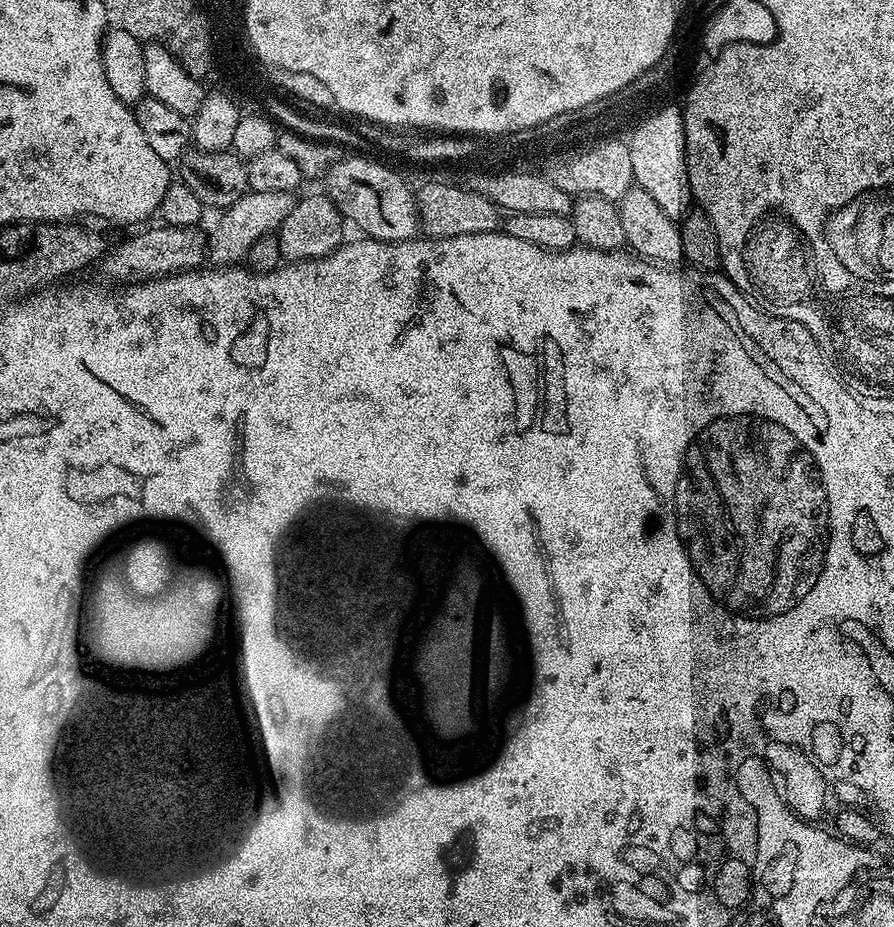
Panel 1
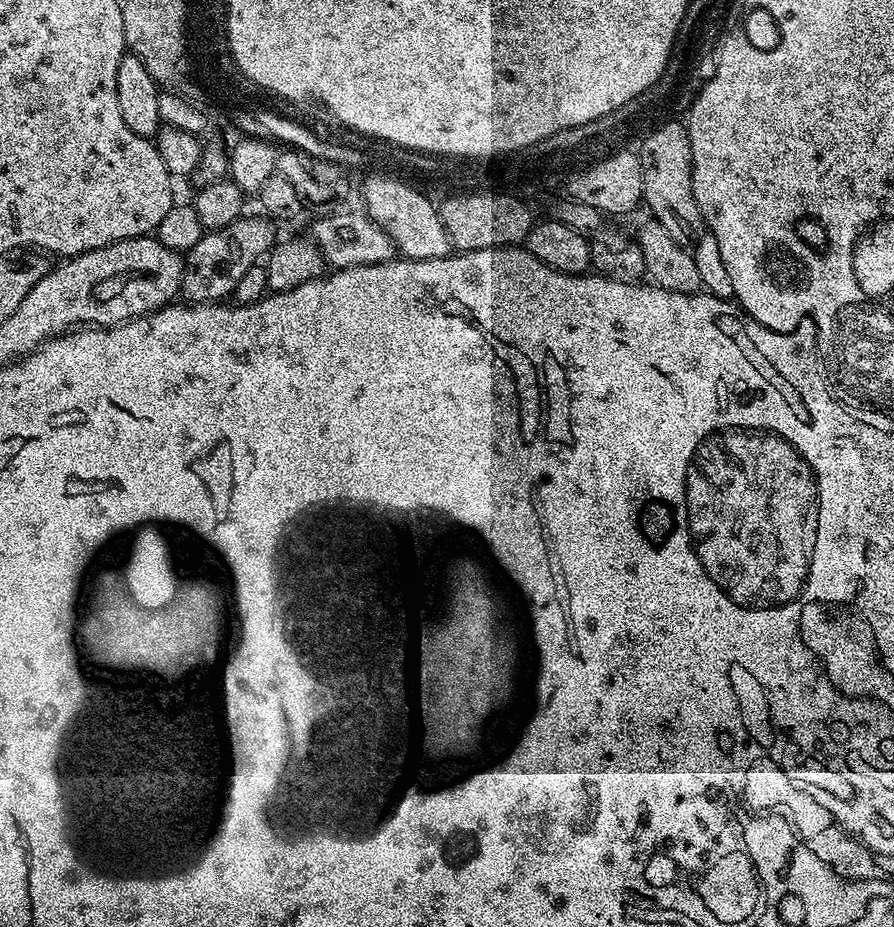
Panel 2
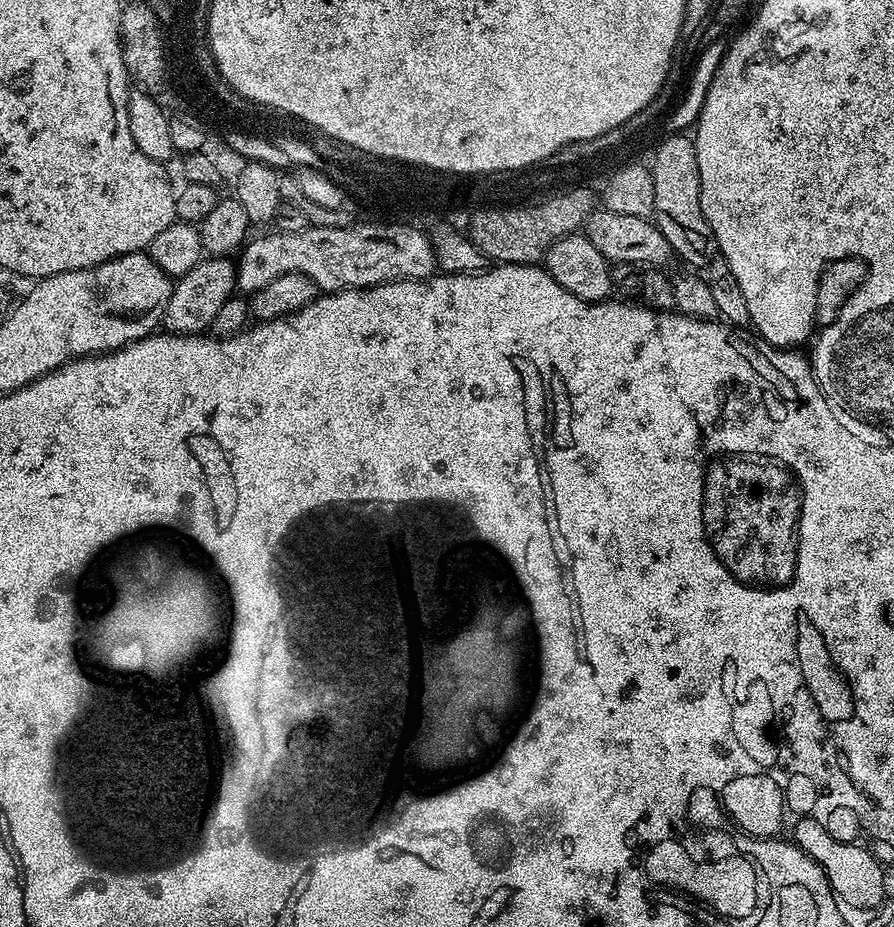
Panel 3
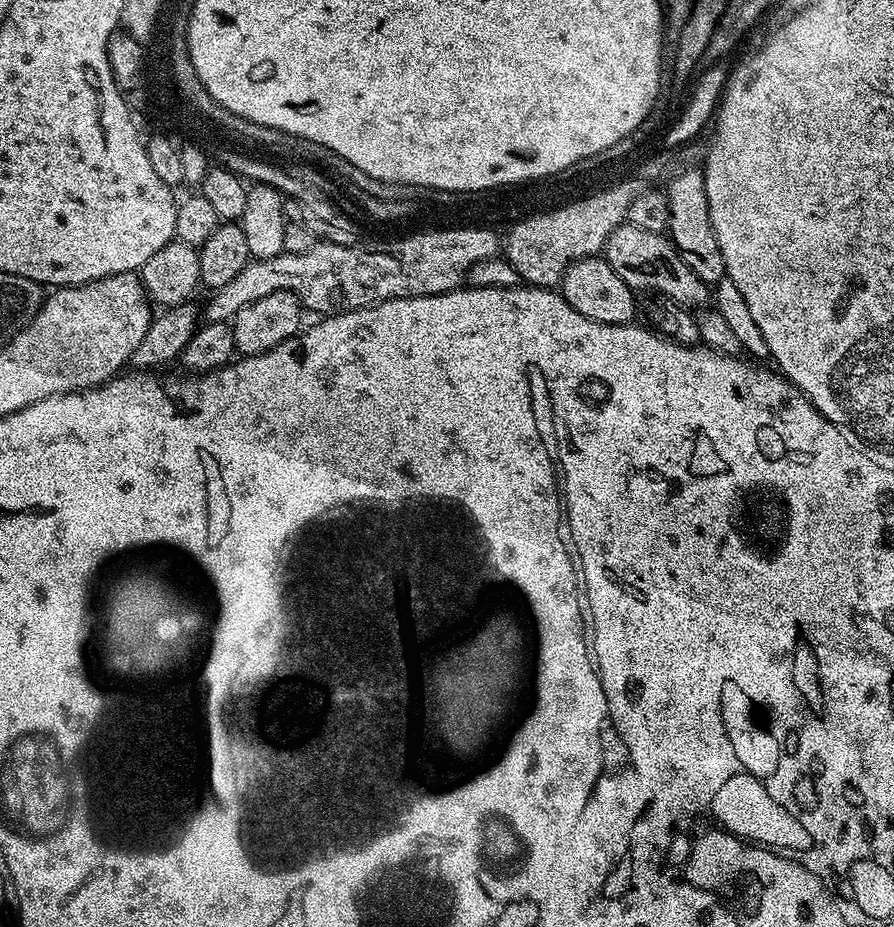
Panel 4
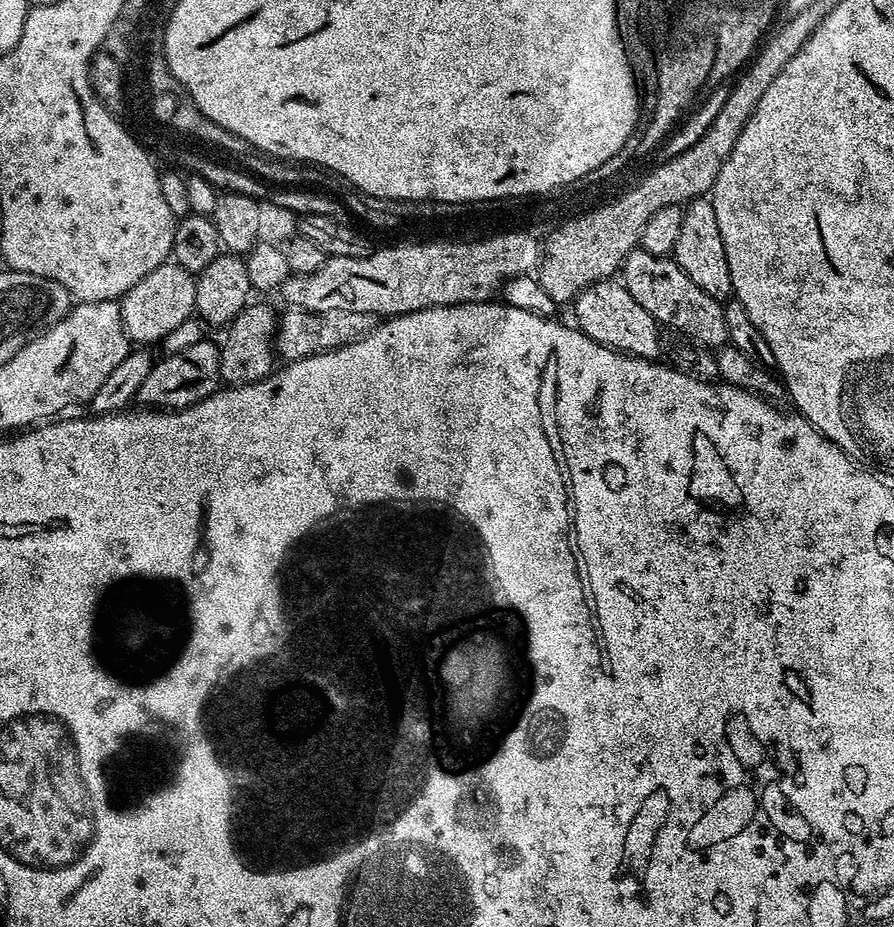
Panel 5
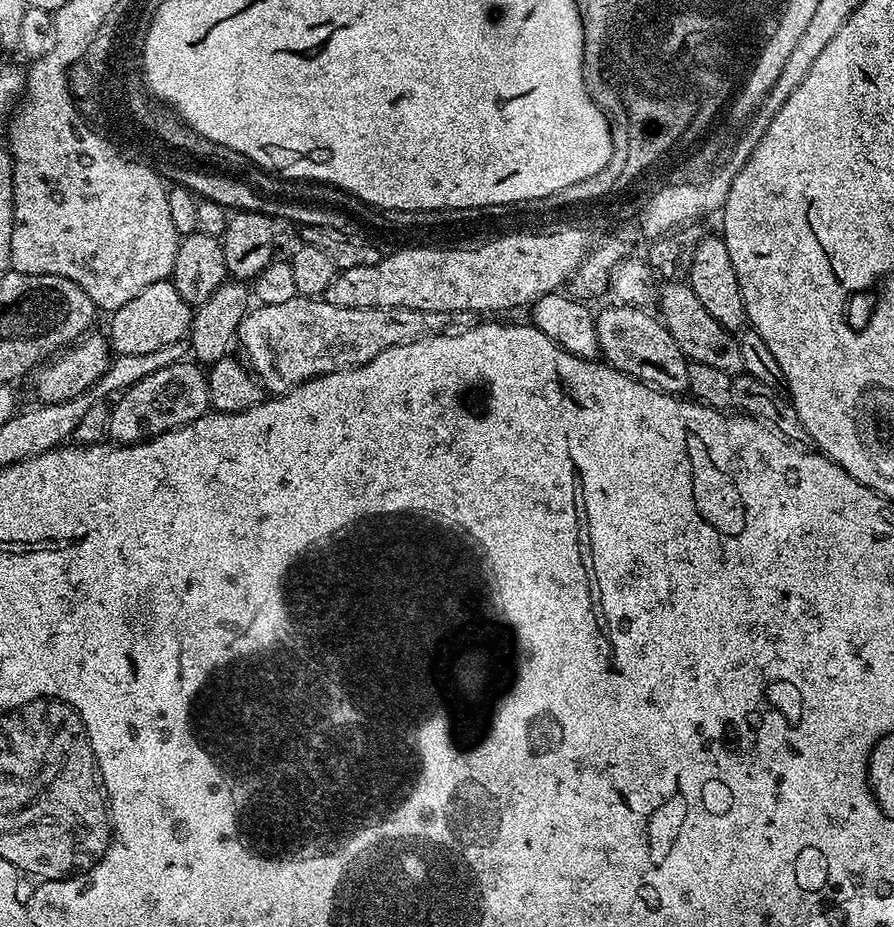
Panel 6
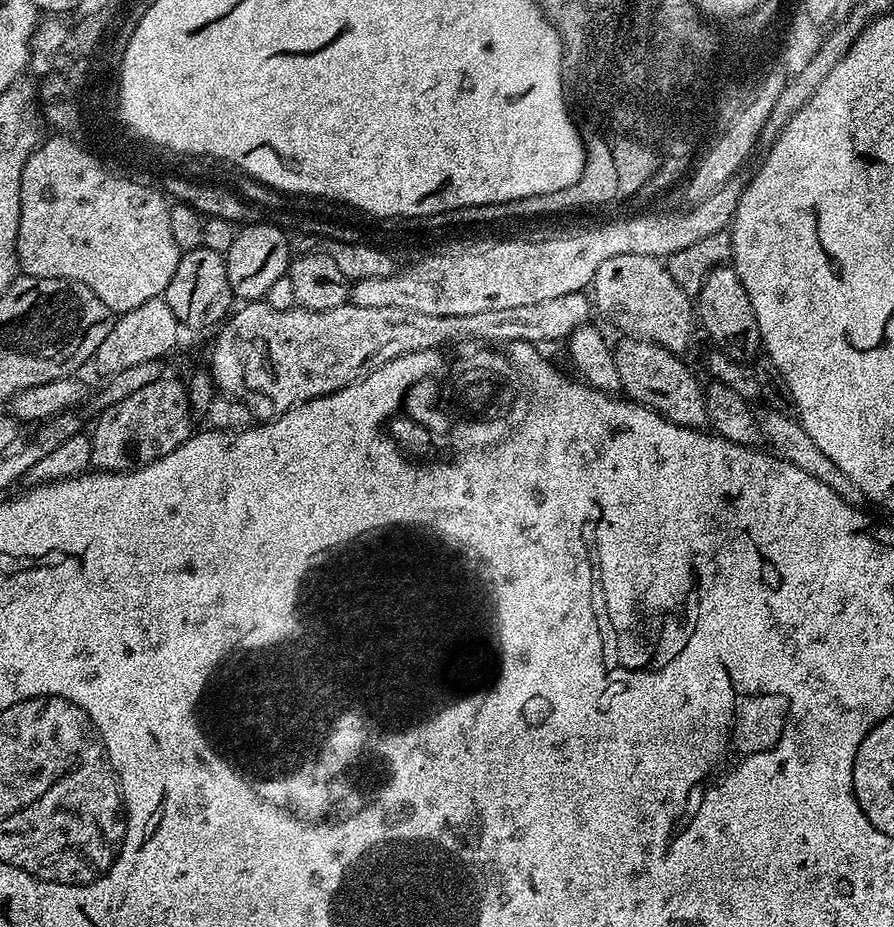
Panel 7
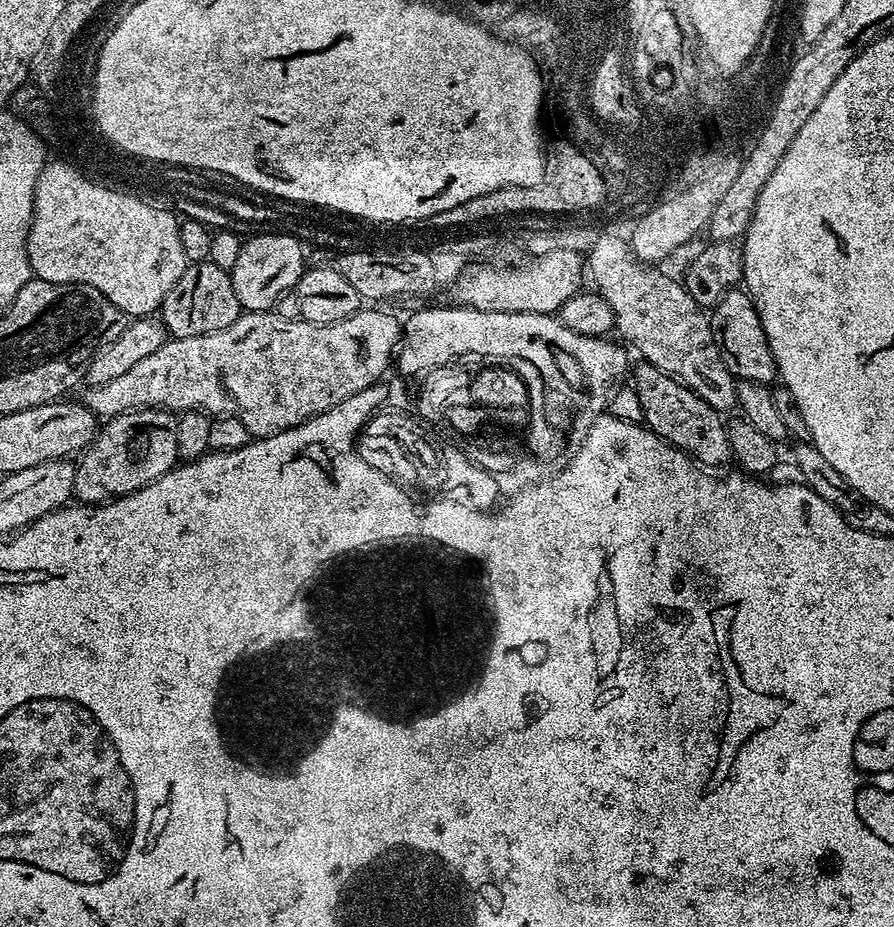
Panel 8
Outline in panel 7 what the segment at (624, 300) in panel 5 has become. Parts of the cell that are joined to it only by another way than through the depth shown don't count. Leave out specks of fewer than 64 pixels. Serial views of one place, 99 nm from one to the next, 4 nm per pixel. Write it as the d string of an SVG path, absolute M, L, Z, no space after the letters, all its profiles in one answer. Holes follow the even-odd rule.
M624 338L614 348L616 365L622 385L622 392L629 400L645 404L653 412L664 416L683 428L703 429L708 424L704 405L704 388L696 381L696 376L683 364L679 355L673 354L650 340Z

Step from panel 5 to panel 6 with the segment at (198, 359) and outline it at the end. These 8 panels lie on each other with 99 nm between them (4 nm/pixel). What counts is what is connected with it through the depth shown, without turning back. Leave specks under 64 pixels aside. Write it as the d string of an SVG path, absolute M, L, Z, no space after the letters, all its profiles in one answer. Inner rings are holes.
M195 362L171 364L162 370L154 370L154 374L146 374L142 382L124 389L119 393L116 402L116 405L114 403L111 405L108 414L107 435L118 444L141 444L144 440L153 440L156 436L166 434L170 430L186 426L209 411L208 378L205 369Z

